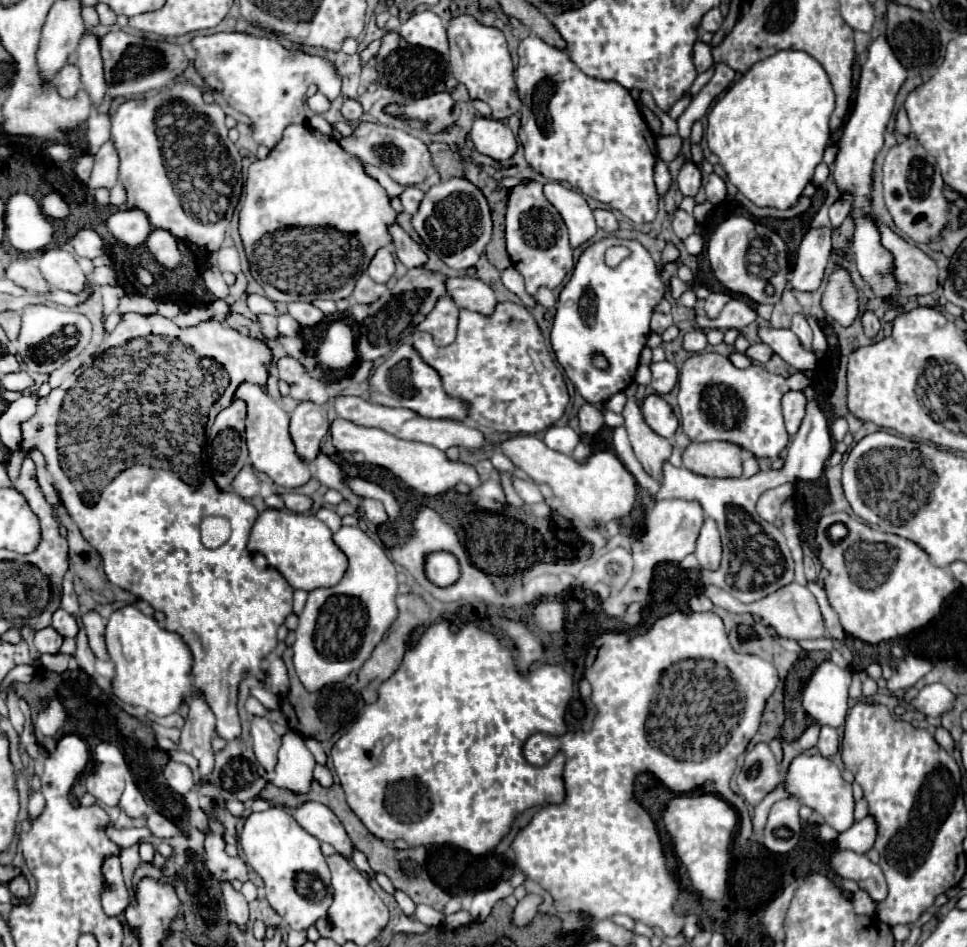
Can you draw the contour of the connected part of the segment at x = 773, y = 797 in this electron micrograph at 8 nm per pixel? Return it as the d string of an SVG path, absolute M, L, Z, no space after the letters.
M779 785L775 791L771 791L771 793L755 807L755 811L753 811L753 833L761 833L761 831L763 831L765 823L767 823L769 807L771 807L775 801L783 799L783 797L789 797L789 795L783 791L783 785Z

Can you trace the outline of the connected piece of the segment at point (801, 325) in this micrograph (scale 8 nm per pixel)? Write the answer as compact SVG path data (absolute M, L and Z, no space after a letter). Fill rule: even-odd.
M795 315L793 317L793 325L791 325L791 331L799 337L799 343L803 343L803 349L805 351L811 351L811 327L807 325L805 317L803 315Z

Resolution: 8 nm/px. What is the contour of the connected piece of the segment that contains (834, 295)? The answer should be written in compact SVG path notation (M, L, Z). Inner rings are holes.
M837 267L829 277L827 289L823 293L823 309L843 327L849 327L859 313L859 291L849 273L841 267Z

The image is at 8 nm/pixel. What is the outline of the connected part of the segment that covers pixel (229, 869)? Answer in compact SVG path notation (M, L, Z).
M211 817L211 833L205 839L205 857L203 857L209 875L221 883L239 879L239 881L253 881L257 883L257 887L261 887L263 883L253 871L249 871L247 863L241 857L229 857L225 853L225 841L221 835L223 825L215 817Z

